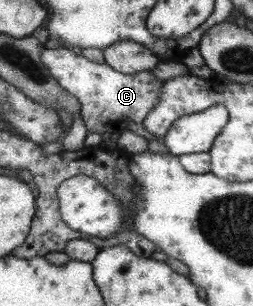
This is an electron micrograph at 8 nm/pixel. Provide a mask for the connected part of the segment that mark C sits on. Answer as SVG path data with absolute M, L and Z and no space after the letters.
M45 47L42 50L42 63L62 88L80 102L83 107L83 121L89 133L120 135L124 131L132 131L148 142L159 139L145 129L146 115L158 103L158 95L161 95L163 83L151 70L126 75L125 72L110 67L105 61L96 63L94 60L86 59L82 54L75 54L66 47L56 49Z

